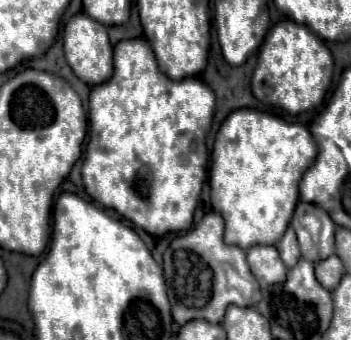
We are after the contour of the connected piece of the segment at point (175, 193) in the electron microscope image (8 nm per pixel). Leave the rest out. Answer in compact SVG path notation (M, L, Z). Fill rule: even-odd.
M144 37L120 41L114 47L112 79L92 87L90 91L90 139L82 165L86 193L100 205L118 211L122 217L154 237L190 229L206 179L208 151L204 137L212 123L214 103L214 93L204 81L194 77L184 81L168 79L158 69L152 47Z

